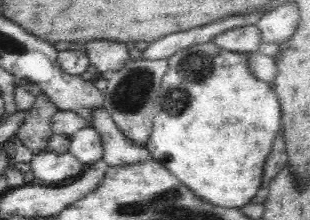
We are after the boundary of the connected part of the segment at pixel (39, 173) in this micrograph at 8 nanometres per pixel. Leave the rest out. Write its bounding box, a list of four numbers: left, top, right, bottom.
[30,149,85,186]

